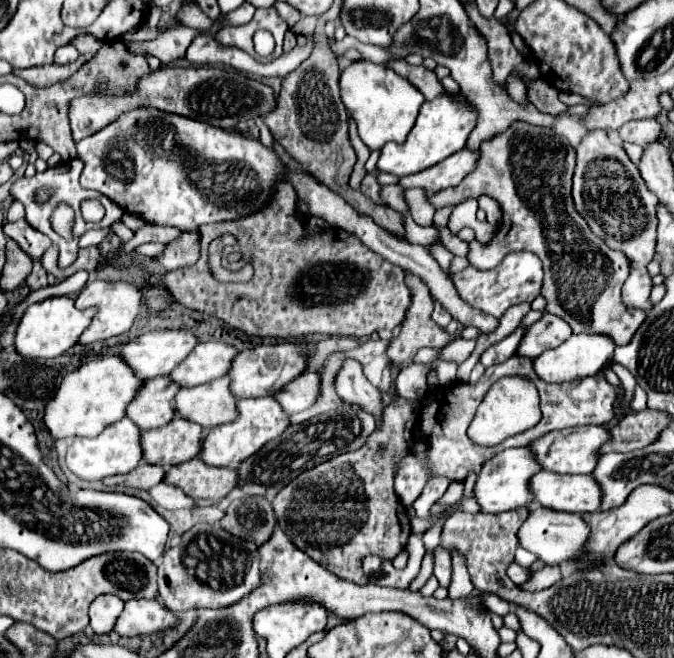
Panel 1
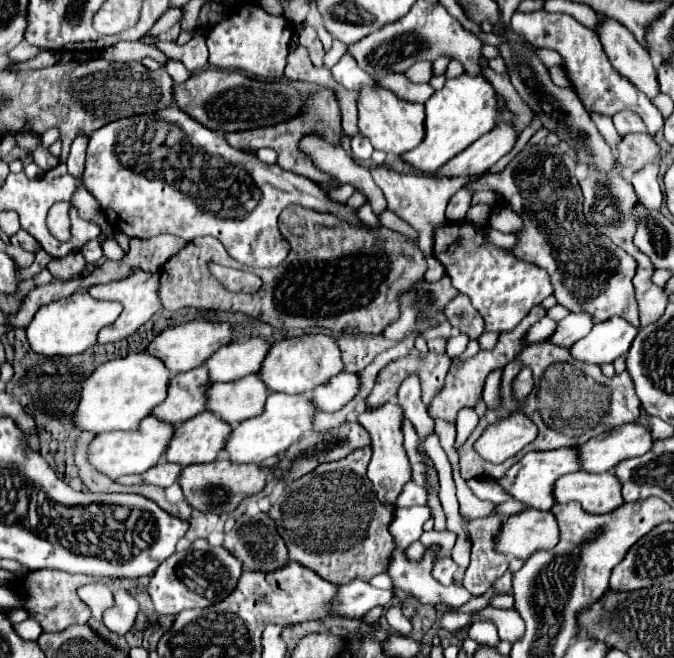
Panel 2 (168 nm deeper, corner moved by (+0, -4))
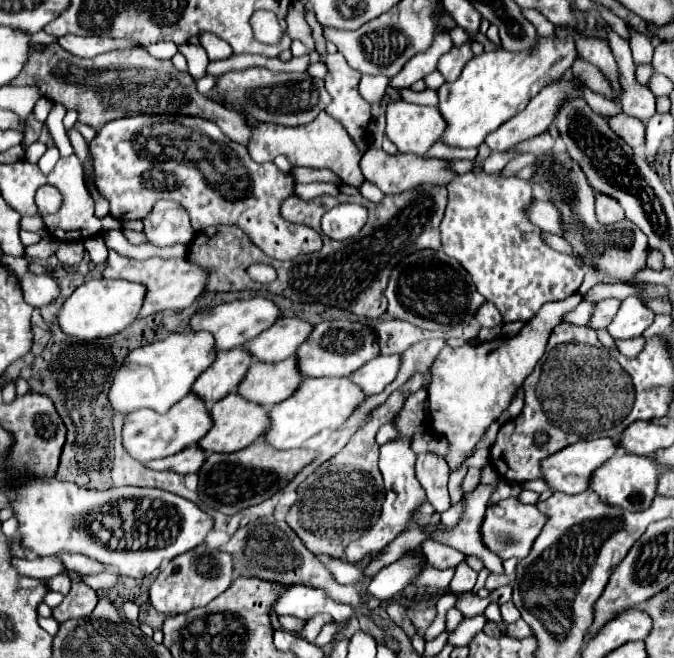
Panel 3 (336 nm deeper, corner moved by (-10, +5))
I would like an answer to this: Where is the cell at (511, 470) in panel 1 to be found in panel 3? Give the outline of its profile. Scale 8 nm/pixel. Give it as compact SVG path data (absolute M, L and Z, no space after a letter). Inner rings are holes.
M596 438L596 440L590 440L590 442L576 442L572 446L566 446L564 450L552 454L550 458L546 458L542 462L544 480L550 484L552 490L560 490L560 492L566 492L566 494L580 494L580 492L588 490L594 472L608 458L612 458L618 450L620 450L620 444L614 438Z

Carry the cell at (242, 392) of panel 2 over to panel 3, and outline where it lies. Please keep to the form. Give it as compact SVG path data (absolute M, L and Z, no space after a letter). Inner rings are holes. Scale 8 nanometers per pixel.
M290 356L288 360L276 364L254 362L236 392L250 402L274 406L290 398L300 388L304 378L306 376L300 372L296 356Z

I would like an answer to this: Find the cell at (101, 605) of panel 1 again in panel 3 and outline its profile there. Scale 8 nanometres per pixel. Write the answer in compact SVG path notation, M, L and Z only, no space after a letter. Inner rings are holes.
M64 554L64 564L68 570L76 570L82 574L94 574L94 572L102 572L104 566L84 554Z

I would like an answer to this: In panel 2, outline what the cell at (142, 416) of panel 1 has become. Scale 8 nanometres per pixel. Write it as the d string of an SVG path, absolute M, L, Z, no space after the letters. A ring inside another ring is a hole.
M204 367L180 373L168 381L166 399L152 409L152 415L164 423L178 425L204 411L204 391L210 387L210 379Z

